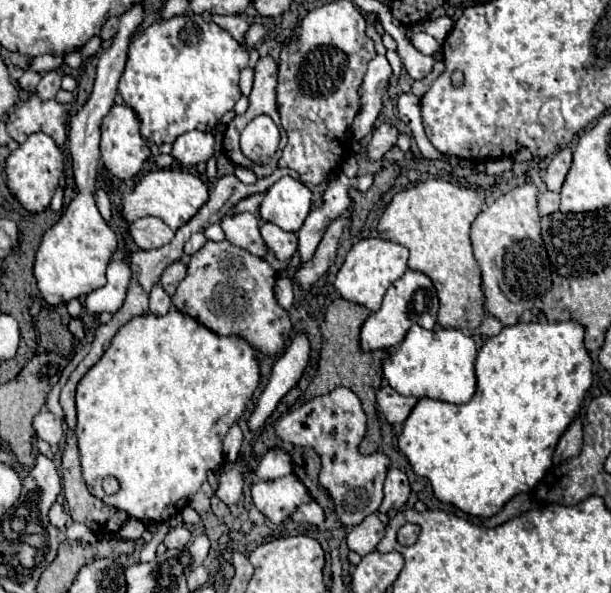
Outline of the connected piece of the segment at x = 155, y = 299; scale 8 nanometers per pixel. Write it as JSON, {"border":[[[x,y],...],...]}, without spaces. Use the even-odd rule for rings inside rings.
{"border":[[[156,285],[156,287],[150,291],[150,311],[152,311],[154,315],[164,315],[164,313],[168,313],[170,305],[172,305],[172,301],[170,301],[168,293],[166,293],[160,285]]]}

